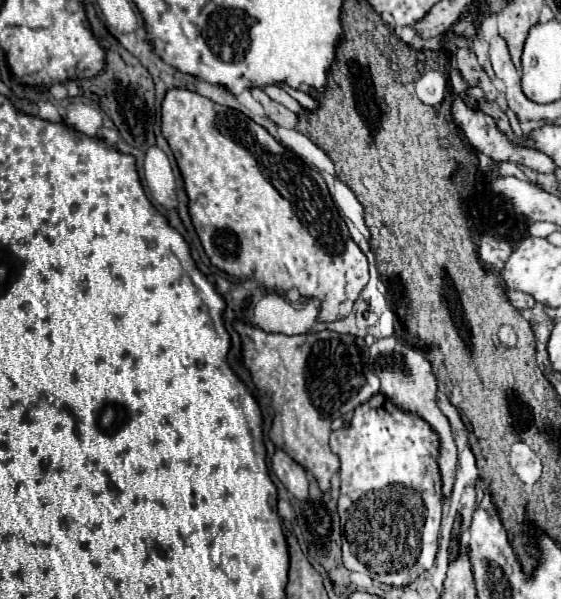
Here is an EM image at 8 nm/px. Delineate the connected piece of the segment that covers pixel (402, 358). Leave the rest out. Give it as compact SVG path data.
M395 336L391 338L381 338L371 346L371 358L377 370L377 376L381 380L381 394L385 394L395 406L419 414L423 420L427 420L433 430L439 434L441 448L439 448L439 468L441 468L441 478L443 478L443 494L449 496L453 482L455 482L455 472L457 472L457 446L451 434L451 426L447 416L439 410L437 406L437 382L431 372L429 360L415 348L401 344Z

